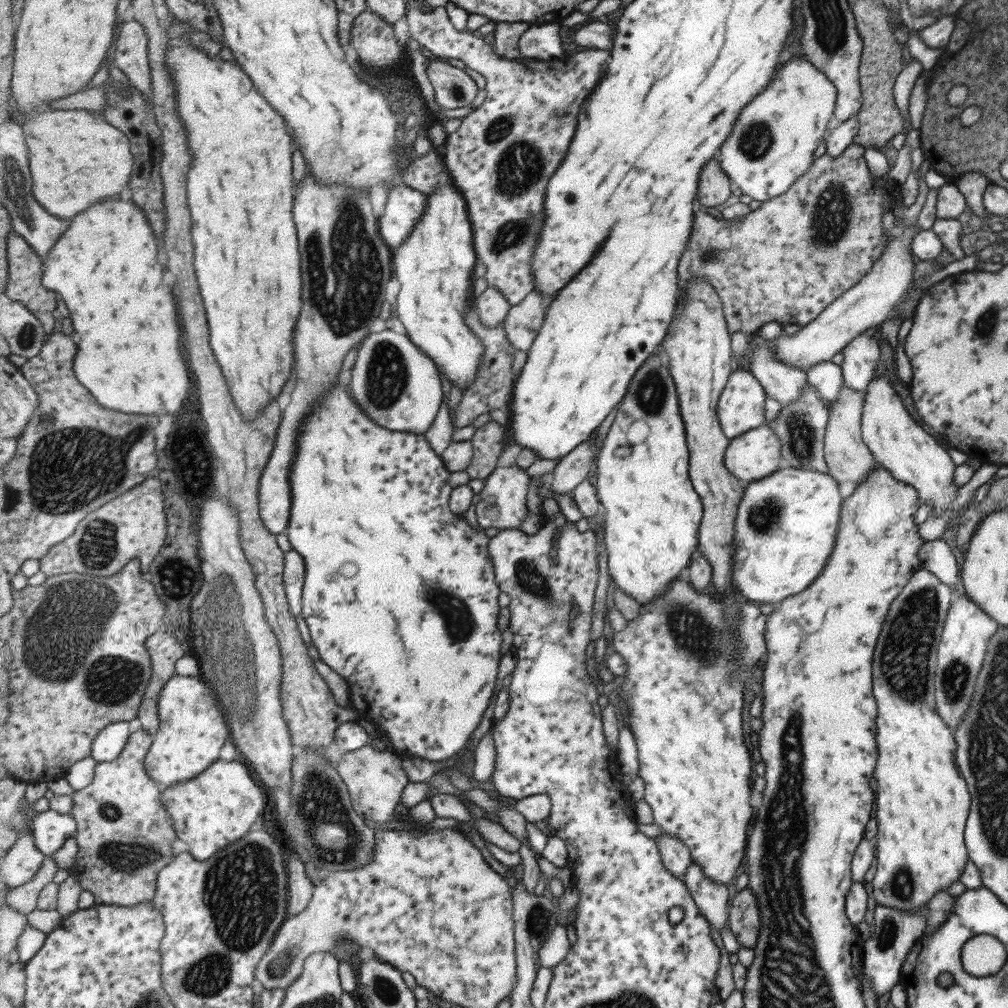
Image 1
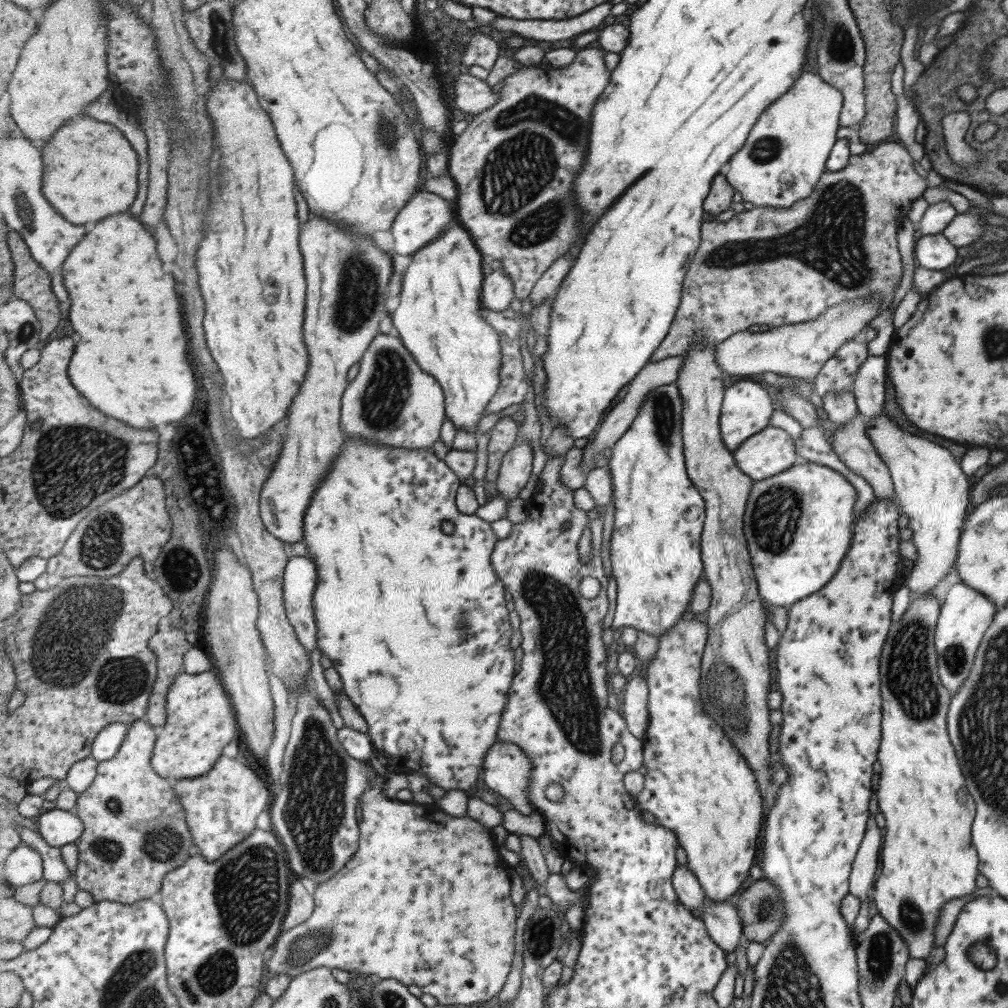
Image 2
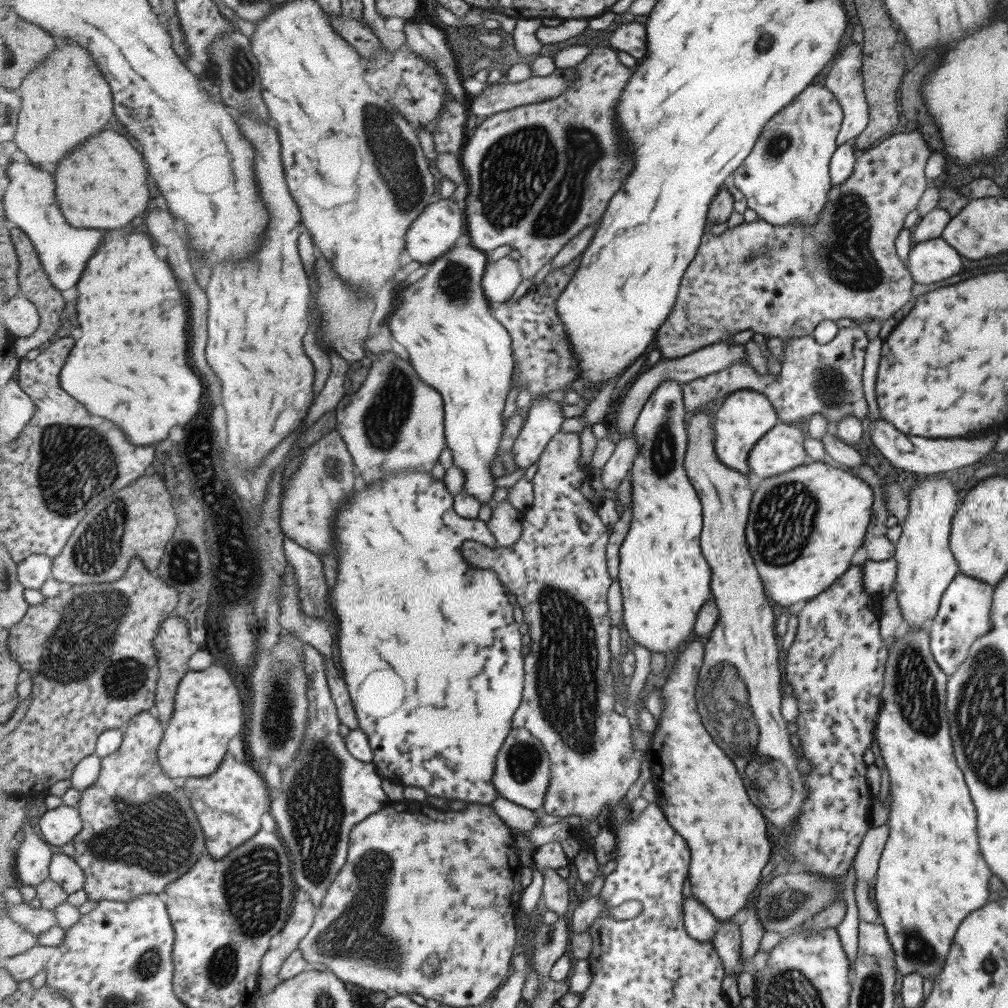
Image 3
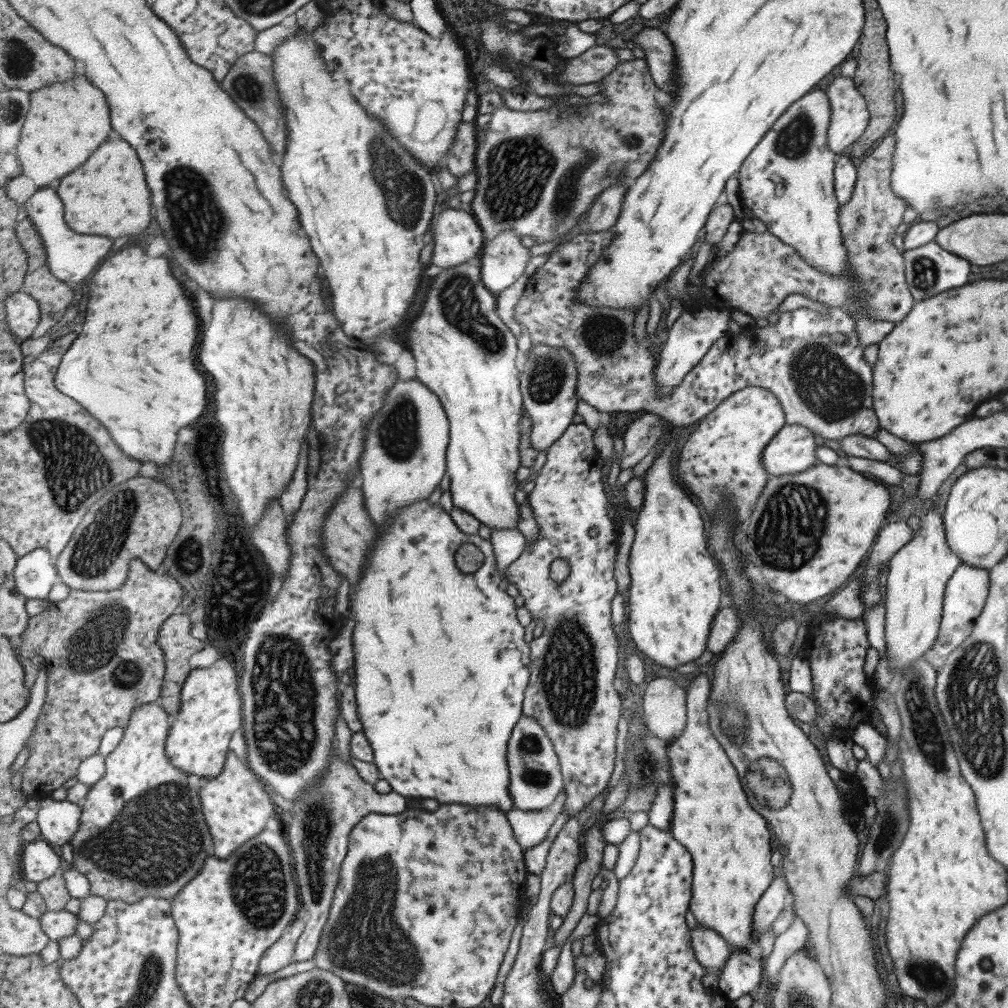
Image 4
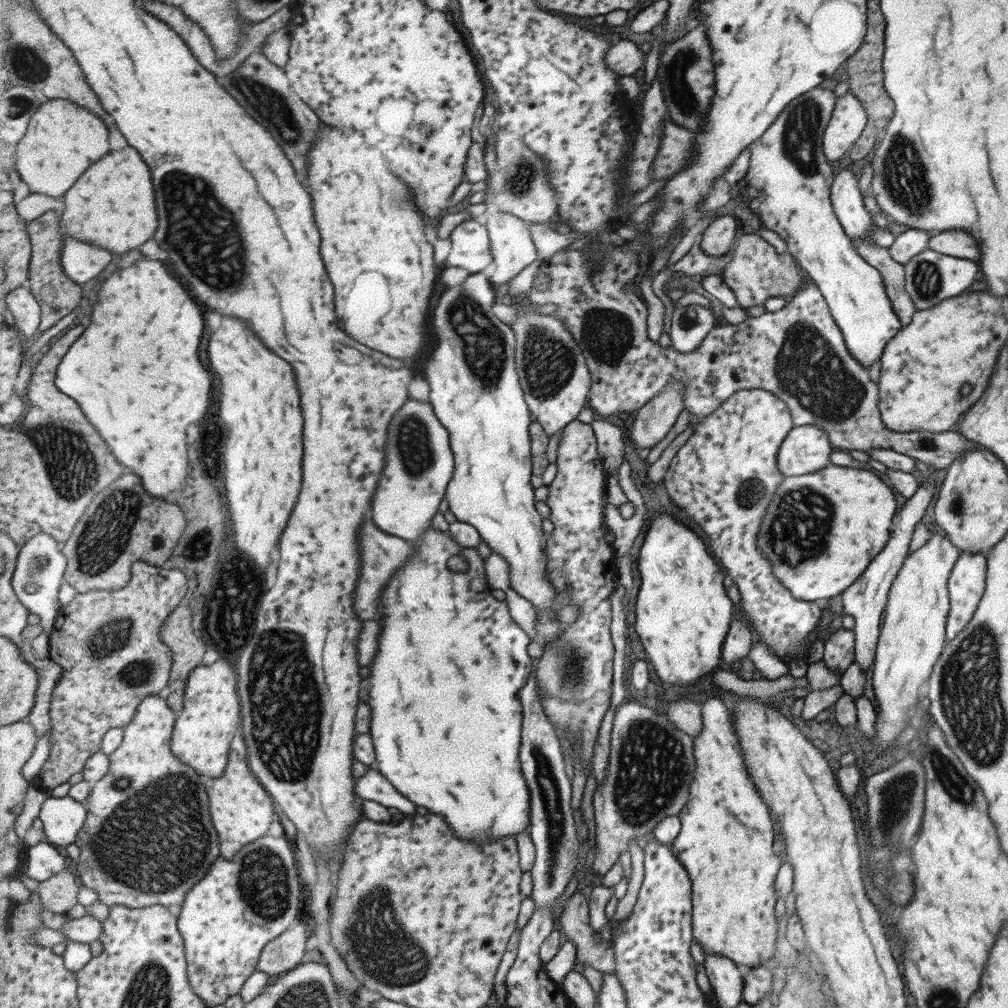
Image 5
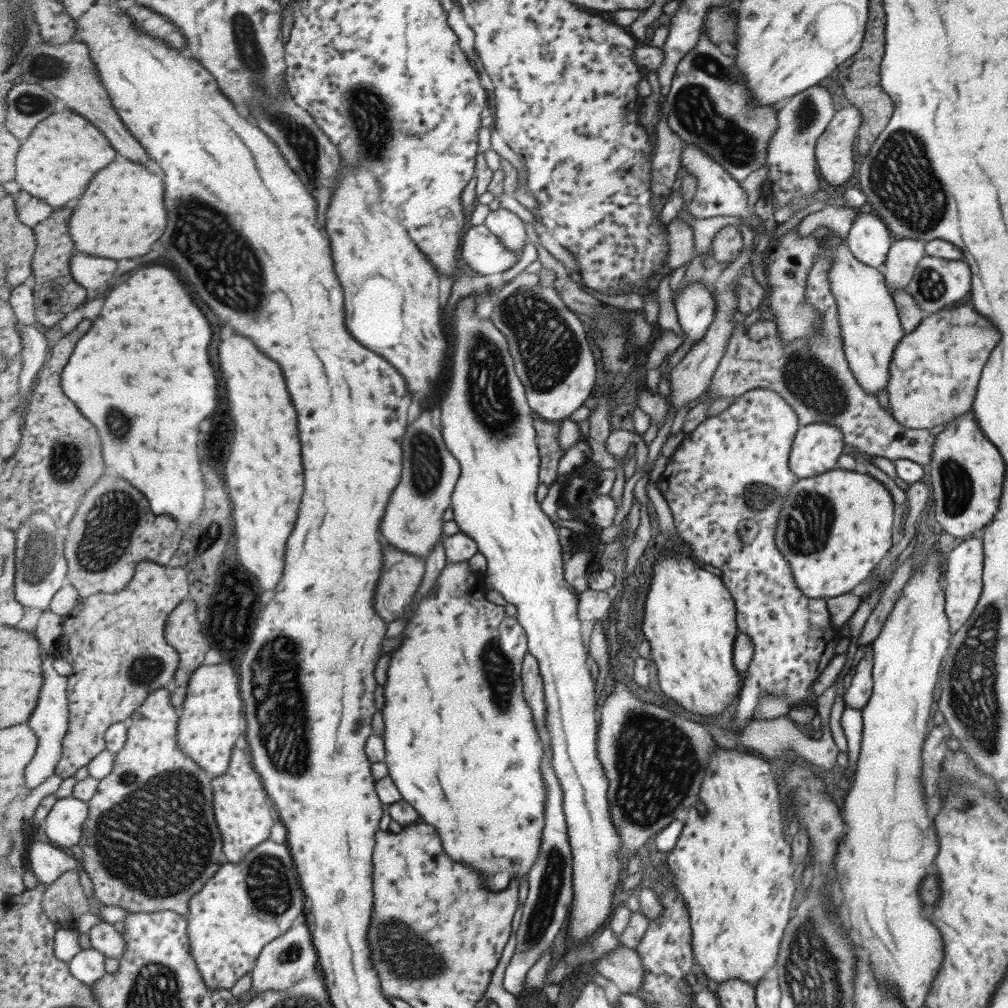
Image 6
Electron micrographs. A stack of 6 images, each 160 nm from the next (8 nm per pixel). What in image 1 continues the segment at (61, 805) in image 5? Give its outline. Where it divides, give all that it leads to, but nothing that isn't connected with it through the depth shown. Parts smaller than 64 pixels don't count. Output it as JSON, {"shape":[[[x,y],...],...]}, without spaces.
{"shape":[[[49,809],[47,812],[25,817],[24,821],[33,831],[34,841],[47,857],[65,846],[69,838],[75,837],[77,821],[70,814],[61,814]]]}

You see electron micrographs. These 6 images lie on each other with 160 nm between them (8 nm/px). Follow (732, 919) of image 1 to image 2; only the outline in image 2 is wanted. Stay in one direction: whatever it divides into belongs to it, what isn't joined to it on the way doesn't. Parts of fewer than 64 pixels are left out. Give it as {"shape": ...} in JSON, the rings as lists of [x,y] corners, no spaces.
{"shape":[[[755,880],[740,894],[736,906],[746,941],[763,943],[778,929],[784,917],[782,900],[773,882]]]}

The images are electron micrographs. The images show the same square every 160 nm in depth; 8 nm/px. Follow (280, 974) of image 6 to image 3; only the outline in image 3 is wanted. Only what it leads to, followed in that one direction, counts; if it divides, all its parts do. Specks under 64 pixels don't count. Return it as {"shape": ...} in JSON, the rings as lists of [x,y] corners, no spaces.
{"shape":[[[299,890],[299,894],[295,894],[295,906],[289,922],[282,932],[273,938],[269,953],[263,958],[259,981],[261,996],[273,993],[282,983],[279,972],[283,970],[283,964],[291,954],[298,949],[299,943],[308,935],[318,909],[307,891]]]}

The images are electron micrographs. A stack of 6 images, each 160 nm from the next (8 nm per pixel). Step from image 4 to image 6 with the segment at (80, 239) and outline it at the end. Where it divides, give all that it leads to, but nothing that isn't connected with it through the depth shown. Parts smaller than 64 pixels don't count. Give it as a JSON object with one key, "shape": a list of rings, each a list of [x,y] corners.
{"shape":[[[76,252],[70,267],[75,281],[87,290],[97,290],[97,288],[103,288],[107,280],[115,274],[117,262],[111,258],[97,258],[87,253]]]}

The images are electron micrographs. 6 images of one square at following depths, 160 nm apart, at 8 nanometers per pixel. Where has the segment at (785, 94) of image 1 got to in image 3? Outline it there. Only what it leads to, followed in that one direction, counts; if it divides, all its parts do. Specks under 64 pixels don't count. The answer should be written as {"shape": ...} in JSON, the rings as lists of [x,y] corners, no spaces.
{"shape":[[[811,83],[806,87],[783,114],[775,113],[775,118],[771,117],[771,122],[763,126],[763,138],[755,141],[750,156],[732,174],[734,185],[747,197],[748,208],[773,226],[791,223],[814,226],[832,185],[828,162],[837,147],[835,139],[842,122],[842,110],[823,85]]]}

